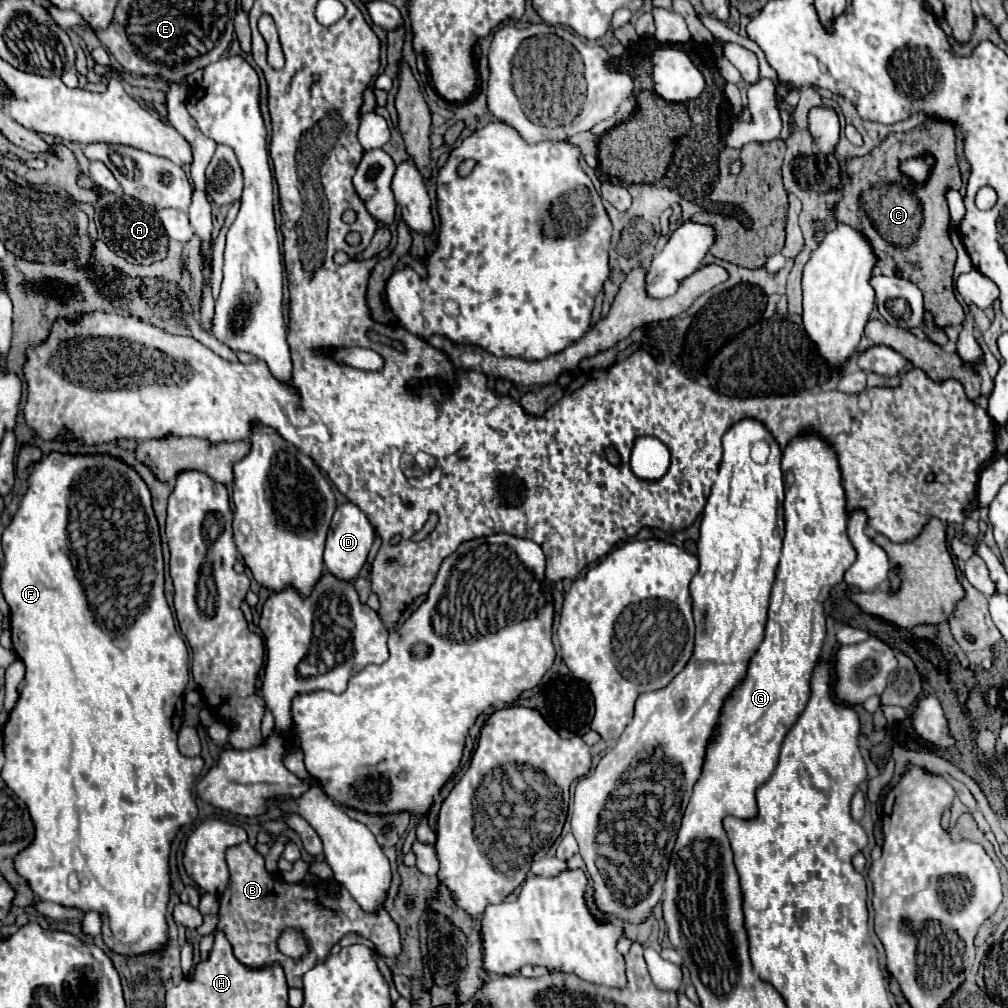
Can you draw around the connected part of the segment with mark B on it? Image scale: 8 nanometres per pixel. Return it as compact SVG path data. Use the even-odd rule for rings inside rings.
M247 842L227 850L227 866L229 884L227 890L219 896L221 908L215 930L227 936L233 946L235 958L247 968L265 968L271 964L281 964L287 974L289 986L301 988L303 974L311 970L317 962L325 960L329 950L349 932L369 938L377 946L379 954L385 958L401 954L399 928L383 906L379 906L375 912L365 912L343 886L339 886L339 894L333 896L329 890L323 888L323 884L307 886L305 882L287 884L283 880L277 880L265 870L263 856L257 854ZM283 922L297 922L309 940L311 952L301 960L287 958L277 950L277 938L283 932Z

